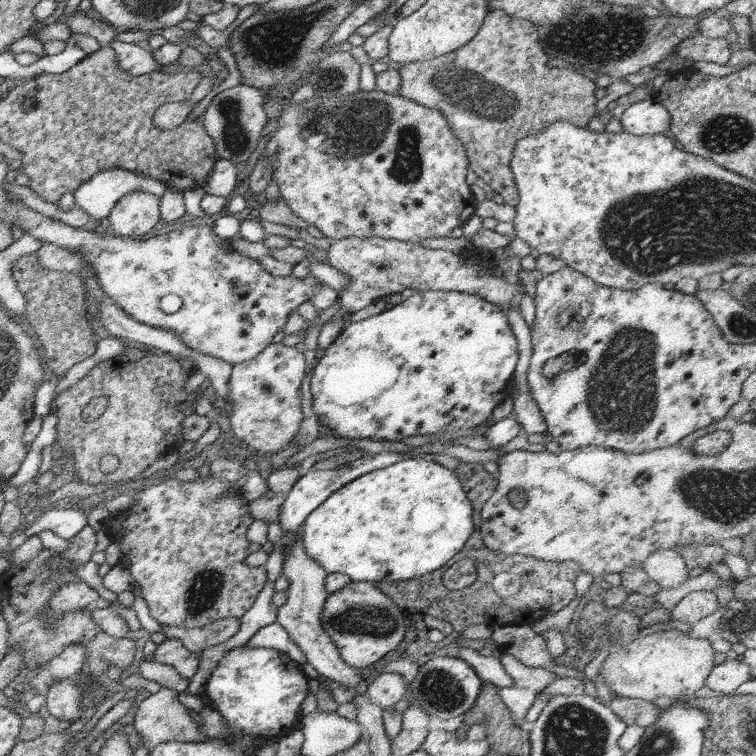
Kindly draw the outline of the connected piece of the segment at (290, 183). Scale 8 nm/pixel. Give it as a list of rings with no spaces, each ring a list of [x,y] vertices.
[[[361,91],[344,95],[340,92],[327,94],[327,97],[314,96],[312,100],[297,105],[295,102],[286,102],[285,110],[279,118],[278,130],[275,130],[271,141],[262,155],[273,158],[273,180],[280,189],[280,198],[287,207],[297,214],[300,220],[304,219],[309,225],[314,224],[326,237],[332,241],[347,239],[348,237],[382,237],[398,239],[415,243],[424,242],[428,238],[442,238],[450,236],[457,226],[463,226],[477,209],[477,202],[470,191],[466,174],[468,174],[469,158],[464,143],[453,133],[446,117],[436,109],[428,108],[423,104],[404,98],[402,95],[391,95],[380,91]]]

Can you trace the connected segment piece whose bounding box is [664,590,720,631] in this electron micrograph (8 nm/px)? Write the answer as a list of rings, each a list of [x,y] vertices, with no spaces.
[[[694,591],[684,596],[680,603],[672,610],[672,622],[664,630],[690,627],[699,620],[710,616],[718,610],[720,604],[714,591]]]

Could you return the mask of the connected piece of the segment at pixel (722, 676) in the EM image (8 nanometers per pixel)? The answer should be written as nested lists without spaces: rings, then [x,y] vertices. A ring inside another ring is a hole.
[[[741,658],[736,660],[727,659],[712,669],[711,675],[707,678],[707,692],[718,696],[734,692],[738,686],[748,682],[752,677],[748,665]]]

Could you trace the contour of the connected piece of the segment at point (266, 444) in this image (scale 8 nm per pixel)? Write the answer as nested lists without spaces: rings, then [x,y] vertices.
[[[280,339],[270,343],[256,358],[237,365],[232,365],[233,370],[230,378],[230,390],[234,398],[232,411],[224,416],[224,424],[232,428],[234,438],[243,441],[246,446],[263,452],[274,452],[284,450],[284,446],[290,444],[290,440],[296,436],[302,422],[302,400],[300,385],[304,380],[306,360],[301,352],[294,347],[284,346]]]

